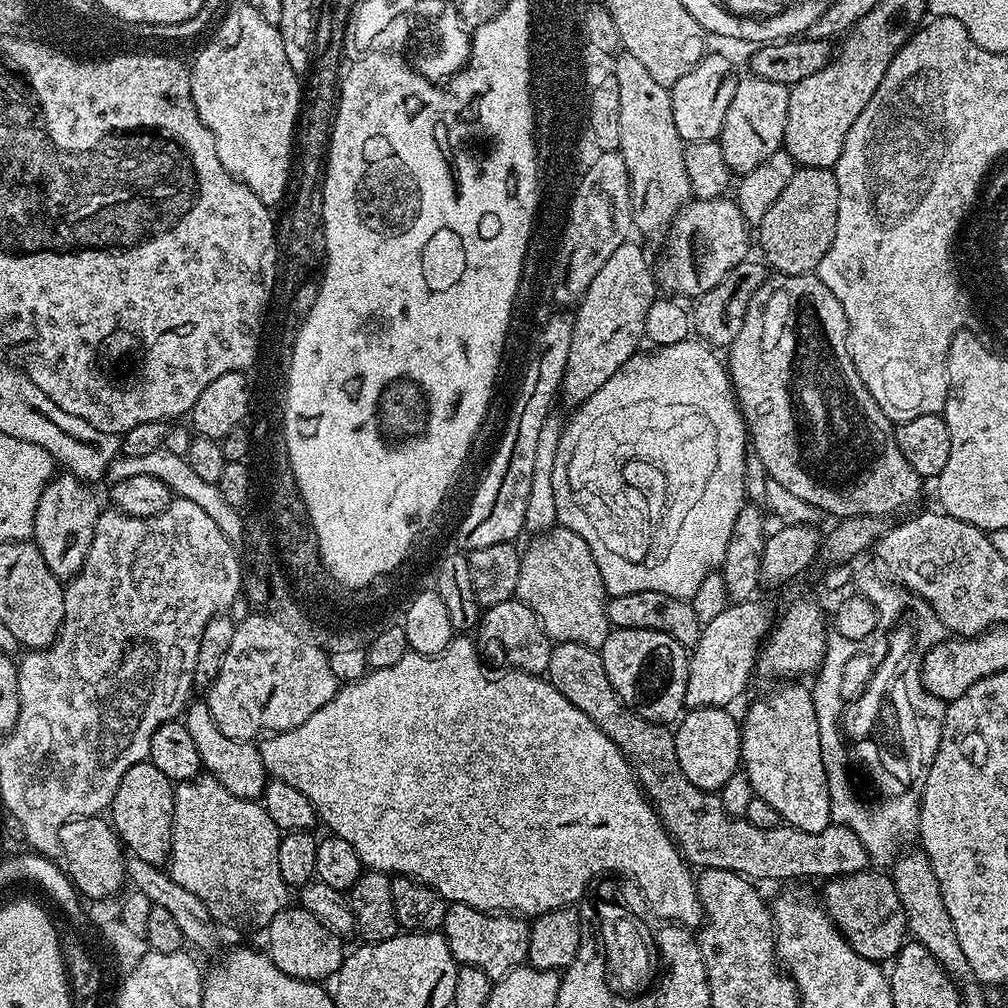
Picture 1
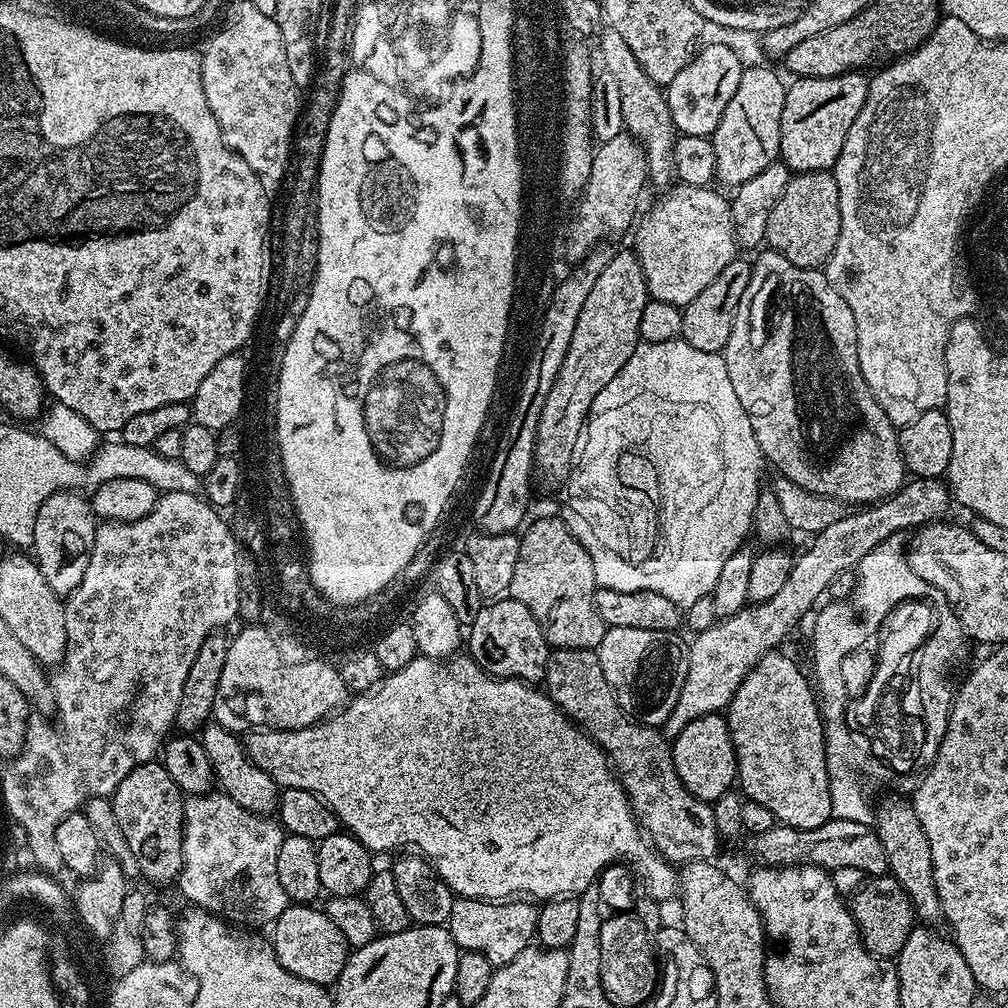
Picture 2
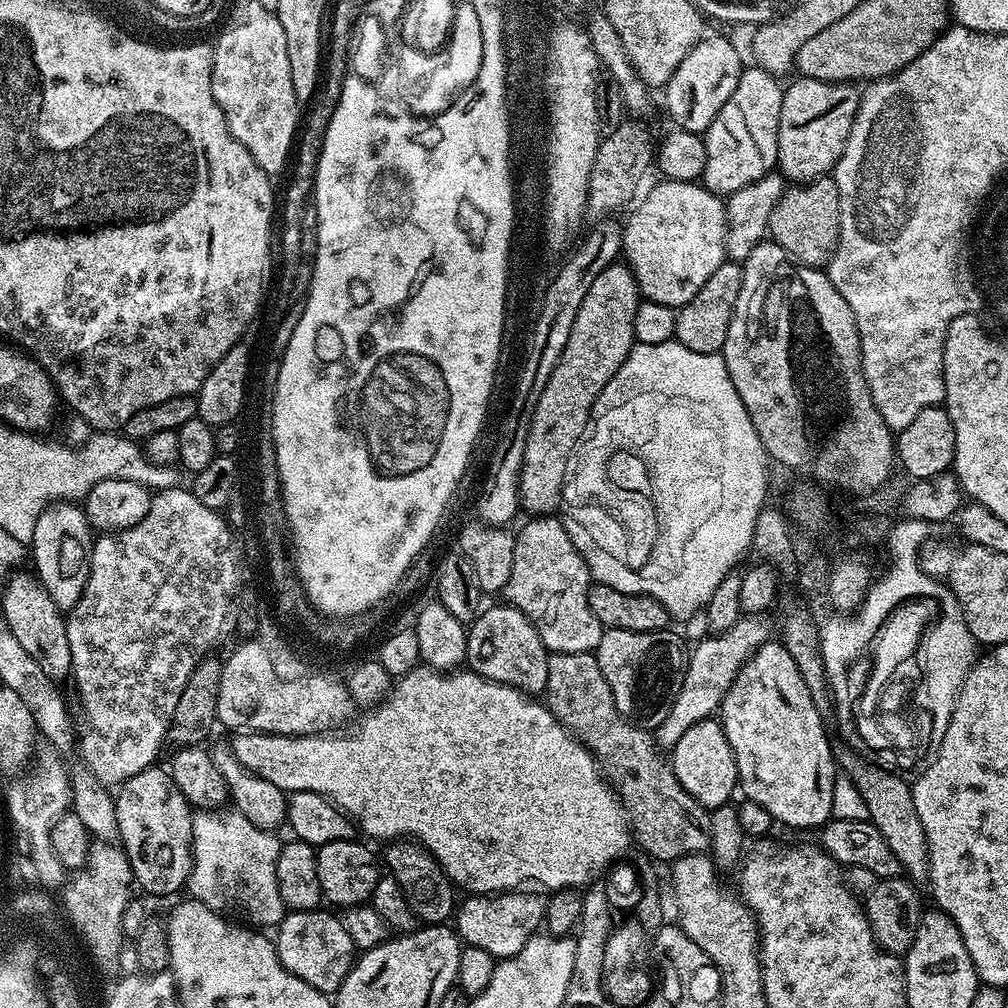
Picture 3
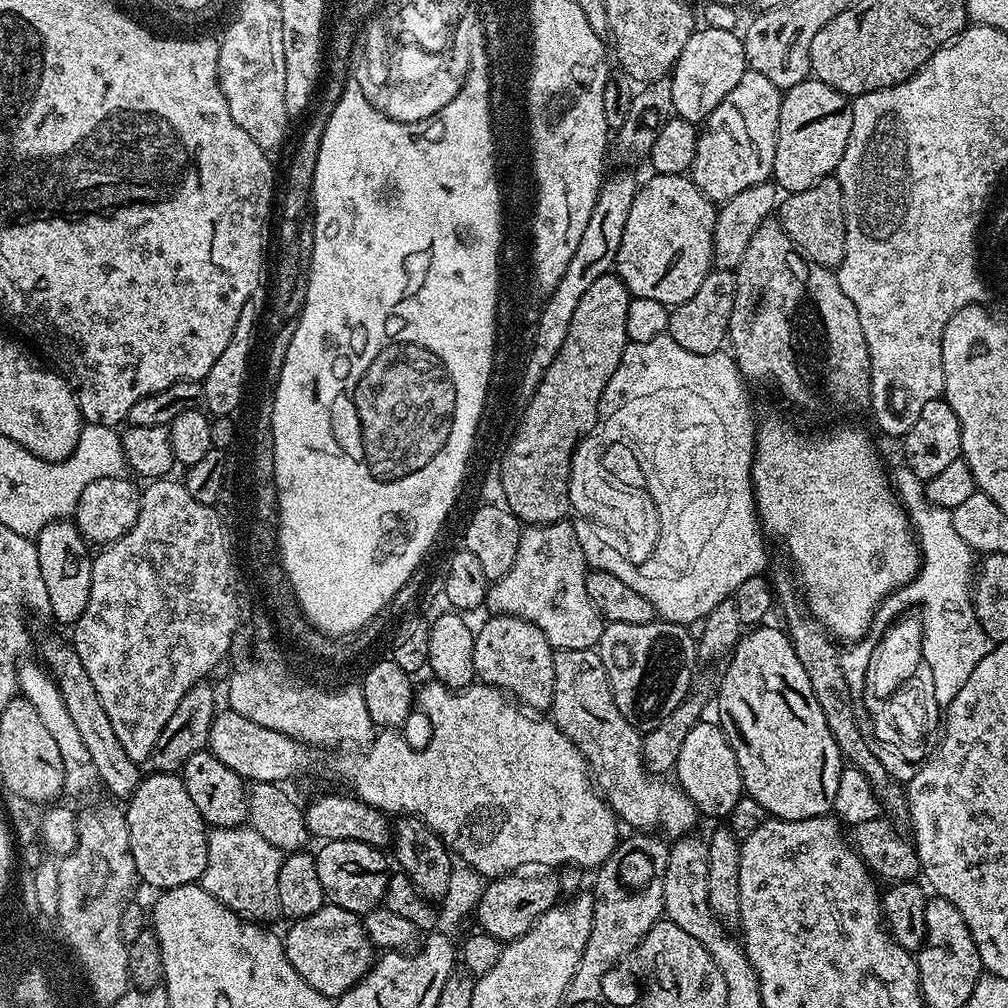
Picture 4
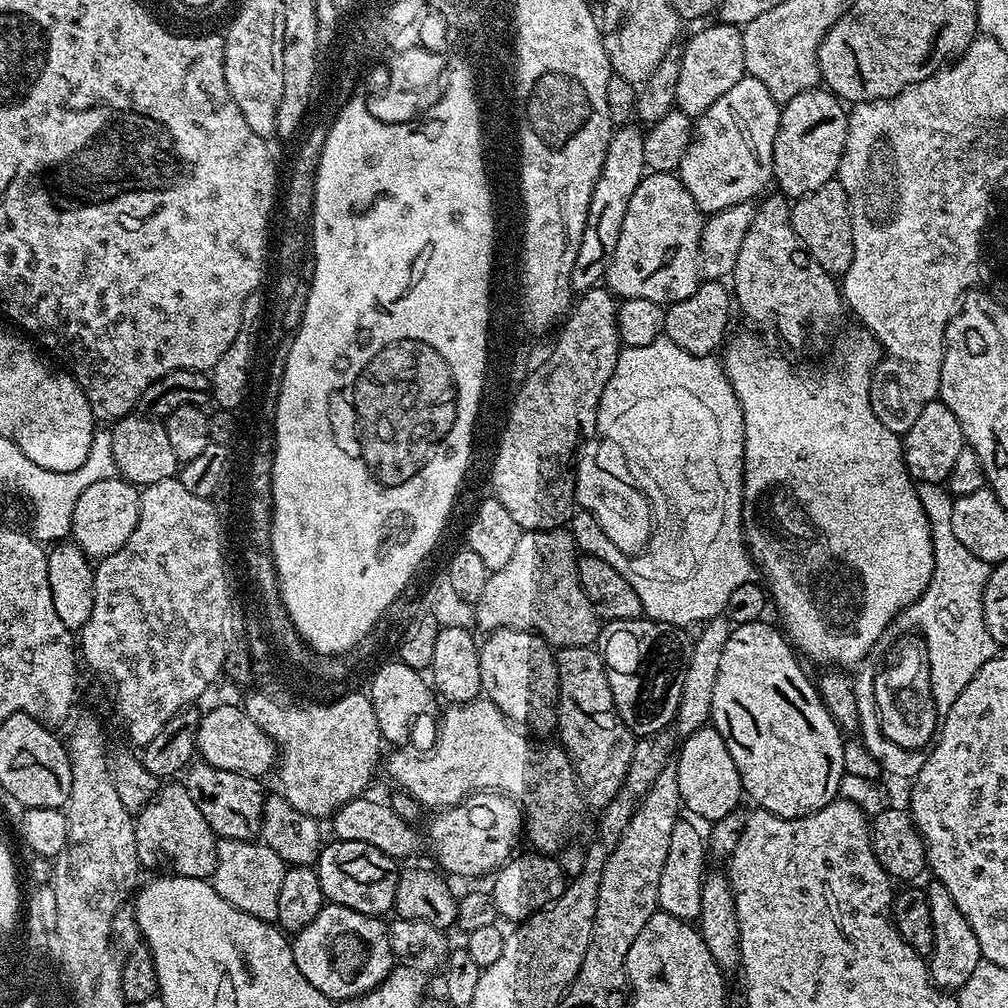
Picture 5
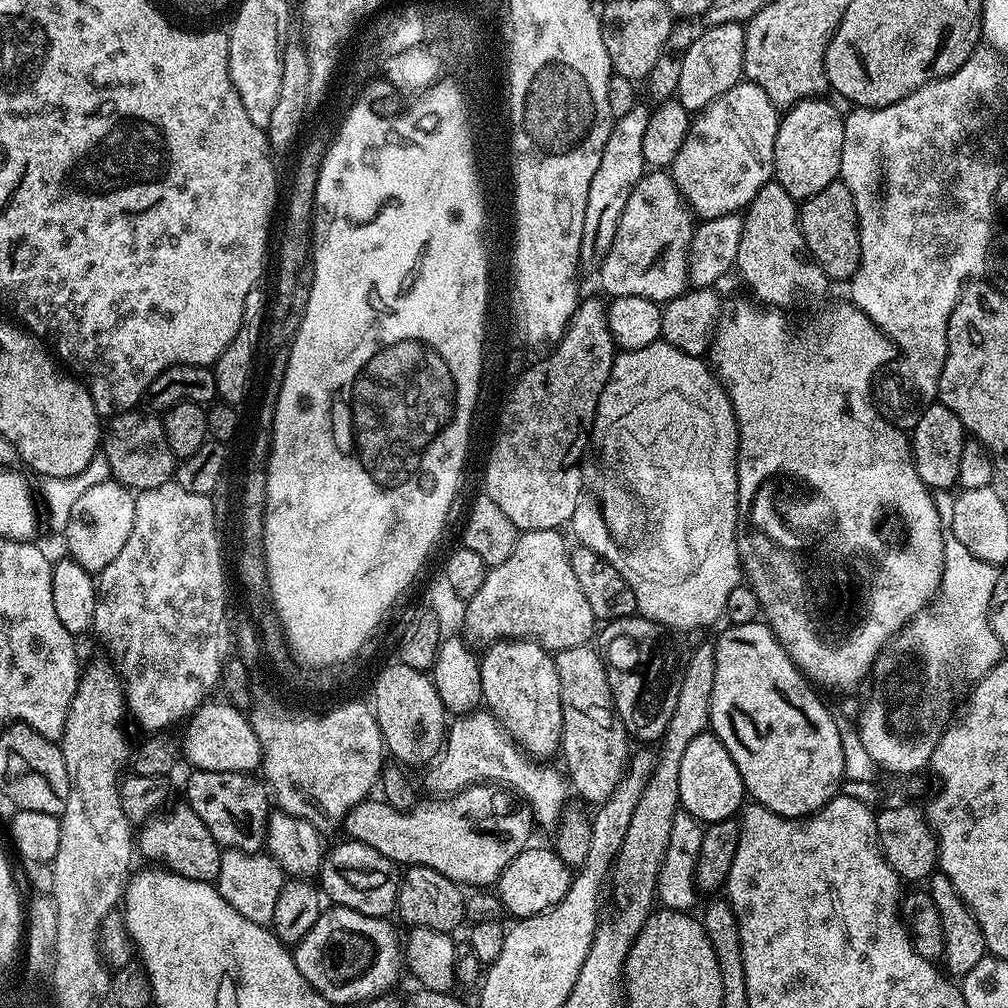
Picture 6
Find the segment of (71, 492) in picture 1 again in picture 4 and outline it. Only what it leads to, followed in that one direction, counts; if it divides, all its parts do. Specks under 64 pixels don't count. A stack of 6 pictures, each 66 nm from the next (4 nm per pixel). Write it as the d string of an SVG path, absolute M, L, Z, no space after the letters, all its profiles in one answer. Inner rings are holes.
M71 519L52 521L42 529L39 536L35 537L34 543L38 550L38 566L42 570L42 582L46 582L47 611L52 611L52 616L58 623L68 624L67 626L75 625L76 620L82 618L82 614L90 602L90 582L92 581L92 561L94 559L90 545L80 535Z

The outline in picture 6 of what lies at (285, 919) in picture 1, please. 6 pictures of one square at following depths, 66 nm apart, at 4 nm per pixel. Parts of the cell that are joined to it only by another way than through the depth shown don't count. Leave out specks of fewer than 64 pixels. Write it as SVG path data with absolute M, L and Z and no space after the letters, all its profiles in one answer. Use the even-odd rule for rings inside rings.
M332 906L314 922L310 934L295 945L296 965L318 990L328 999L329 1005L359 1005L362 1000L374 1000L384 992L402 972L402 936L396 933L391 919L382 916L367 916L358 910Z

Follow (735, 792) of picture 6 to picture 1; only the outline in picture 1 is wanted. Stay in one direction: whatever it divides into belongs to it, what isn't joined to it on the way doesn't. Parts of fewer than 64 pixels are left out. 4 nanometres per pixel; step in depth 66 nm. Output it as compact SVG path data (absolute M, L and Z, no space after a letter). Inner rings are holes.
M694 708L685 711L674 728L676 749L678 750L678 766L682 766L682 774L686 774L686 778L690 778L690 782L694 782L694 786L698 786L707 792L719 793L720 787L726 782L730 782L730 778L742 764L740 759L742 724L737 717L735 720L730 713L731 711L728 708Z

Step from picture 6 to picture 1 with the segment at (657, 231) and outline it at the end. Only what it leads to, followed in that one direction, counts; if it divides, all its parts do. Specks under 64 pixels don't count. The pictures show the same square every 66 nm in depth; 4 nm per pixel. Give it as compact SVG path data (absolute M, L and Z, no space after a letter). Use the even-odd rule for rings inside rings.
M735 199L689 200L668 229L668 249L660 260L660 268L658 264L659 283L680 298L698 298L706 294L706 290L714 290L738 262L749 259L748 232L750 226L742 218Z

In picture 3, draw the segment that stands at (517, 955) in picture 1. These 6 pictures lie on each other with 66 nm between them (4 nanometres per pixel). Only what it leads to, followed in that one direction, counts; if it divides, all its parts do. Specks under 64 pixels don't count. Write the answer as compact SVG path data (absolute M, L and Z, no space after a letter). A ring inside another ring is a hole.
M505 890L499 894L472 894L454 912L455 931L465 945L473 944L491 956L503 958L518 954L531 936L544 924L545 897L525 890Z

